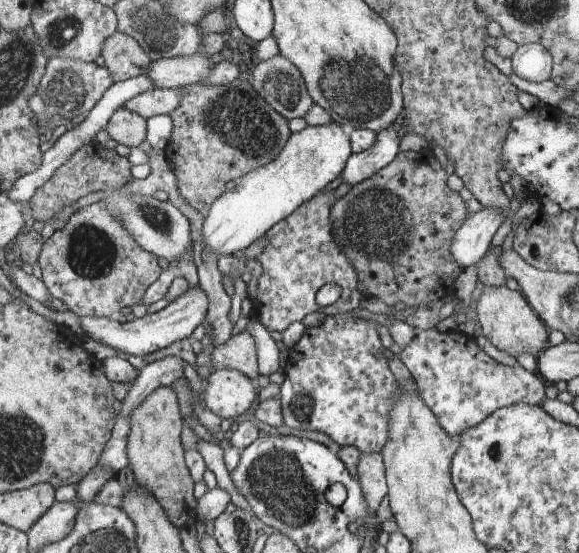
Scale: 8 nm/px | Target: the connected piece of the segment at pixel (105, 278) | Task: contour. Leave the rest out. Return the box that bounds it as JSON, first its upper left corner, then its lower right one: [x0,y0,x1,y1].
[38,201,161,318]

